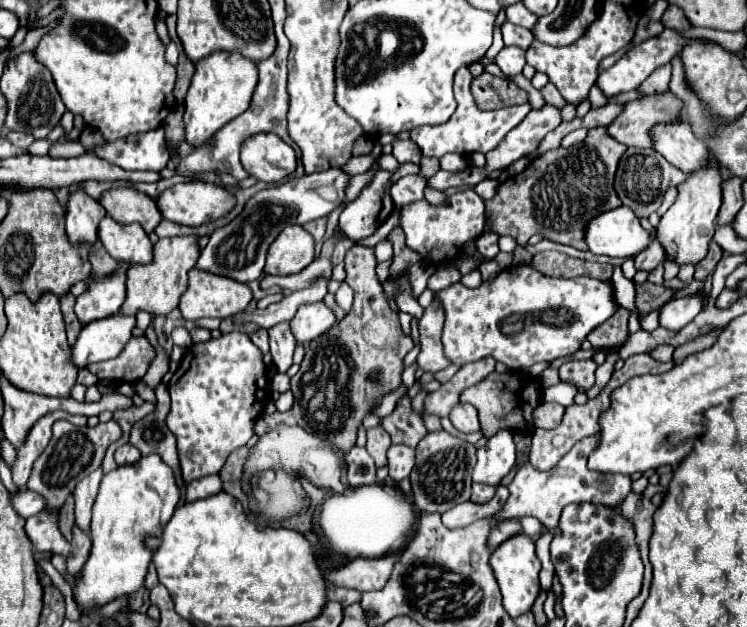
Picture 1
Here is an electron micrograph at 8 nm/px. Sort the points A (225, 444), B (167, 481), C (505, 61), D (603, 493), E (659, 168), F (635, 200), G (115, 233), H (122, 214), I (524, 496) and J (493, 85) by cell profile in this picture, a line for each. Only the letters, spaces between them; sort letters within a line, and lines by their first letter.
A
B
C
D I
E F
G
H
J

